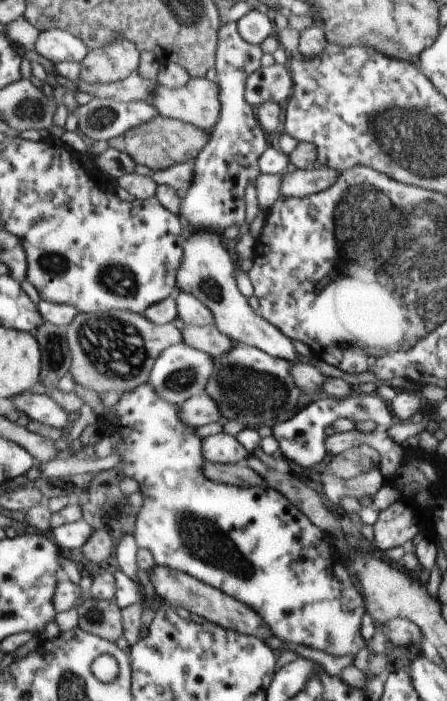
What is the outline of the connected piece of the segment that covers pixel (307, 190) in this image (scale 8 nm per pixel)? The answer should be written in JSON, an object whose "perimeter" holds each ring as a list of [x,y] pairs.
{"perimeter":[[[327,167],[310,169],[297,169],[295,174],[285,174],[281,184],[281,194],[285,197],[305,198],[310,194],[317,194],[327,190],[335,184],[335,178],[341,170],[333,170]]]}

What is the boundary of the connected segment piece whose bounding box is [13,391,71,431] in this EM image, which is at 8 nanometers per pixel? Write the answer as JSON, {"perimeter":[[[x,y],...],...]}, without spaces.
{"perimeter":[[[24,392],[13,398],[15,410],[23,412],[30,421],[42,422],[67,431],[70,427],[69,413],[57,404],[49,393]]]}

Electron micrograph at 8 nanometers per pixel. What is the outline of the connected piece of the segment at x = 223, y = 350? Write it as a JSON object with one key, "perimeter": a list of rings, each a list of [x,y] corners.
{"perimeter":[[[185,324],[182,332],[185,343],[215,358],[229,354],[229,350],[233,350],[236,345],[235,341],[229,335],[221,332],[216,325],[200,327]]]}

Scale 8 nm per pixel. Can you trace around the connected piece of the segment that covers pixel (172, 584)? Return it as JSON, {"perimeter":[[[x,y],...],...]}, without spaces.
{"perimeter":[[[156,565],[148,572],[150,583],[154,585],[155,593],[166,600],[169,605],[181,607],[189,613],[201,615],[205,620],[217,623],[229,630],[234,630],[243,634],[253,635],[261,640],[267,637],[273,637],[271,626],[265,622],[265,619],[256,610],[253,610],[248,604],[229,596],[226,592],[213,588],[205,581],[199,580],[183,571],[178,571],[167,566]]]}

